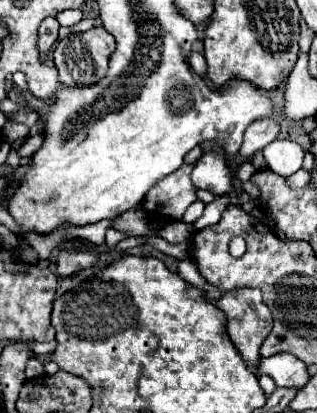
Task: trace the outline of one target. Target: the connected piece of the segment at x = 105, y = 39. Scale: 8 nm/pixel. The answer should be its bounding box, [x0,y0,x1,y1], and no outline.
[53,27,115,87]

